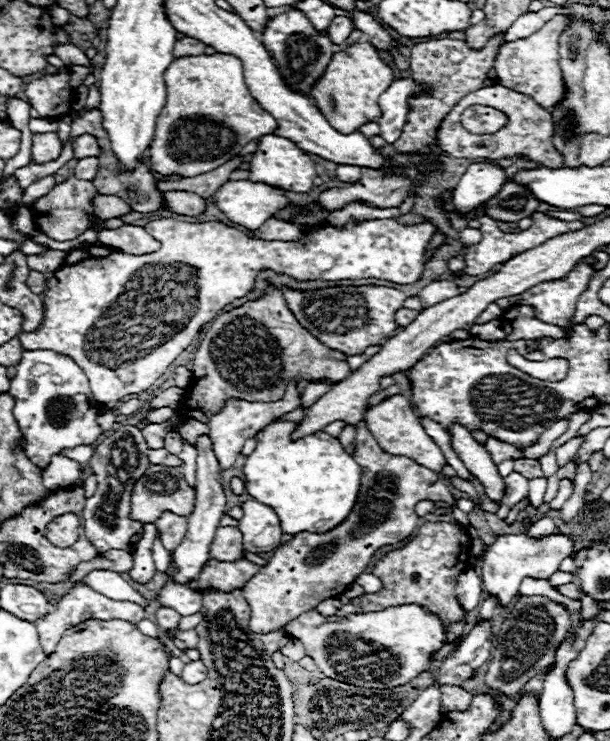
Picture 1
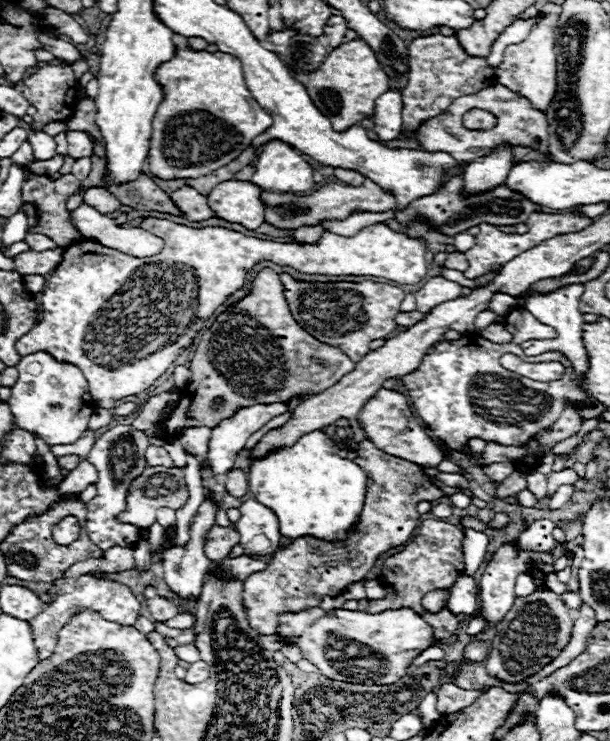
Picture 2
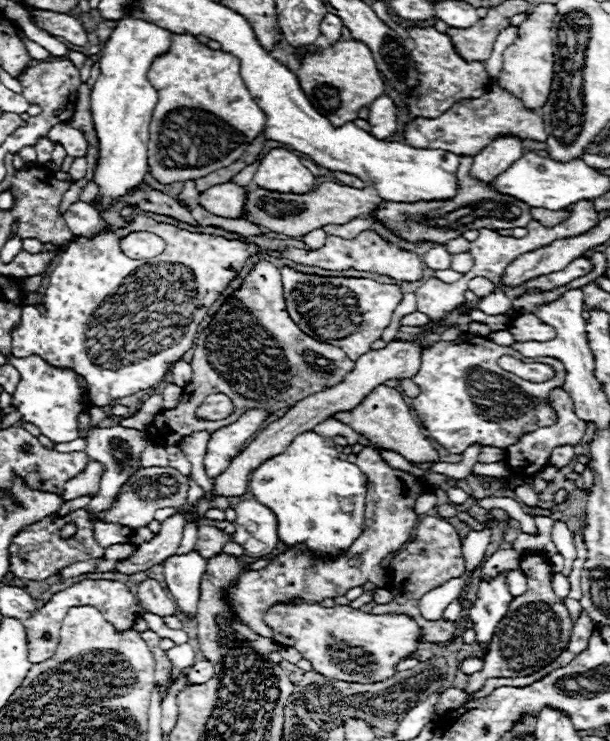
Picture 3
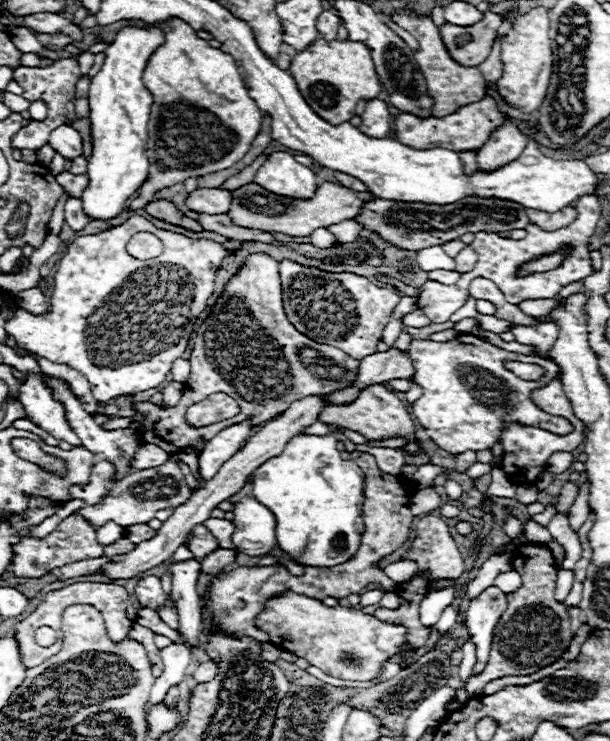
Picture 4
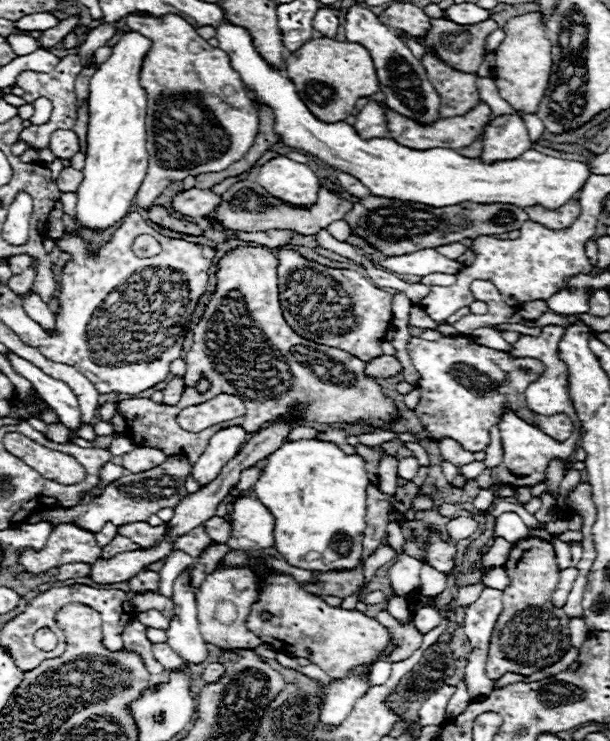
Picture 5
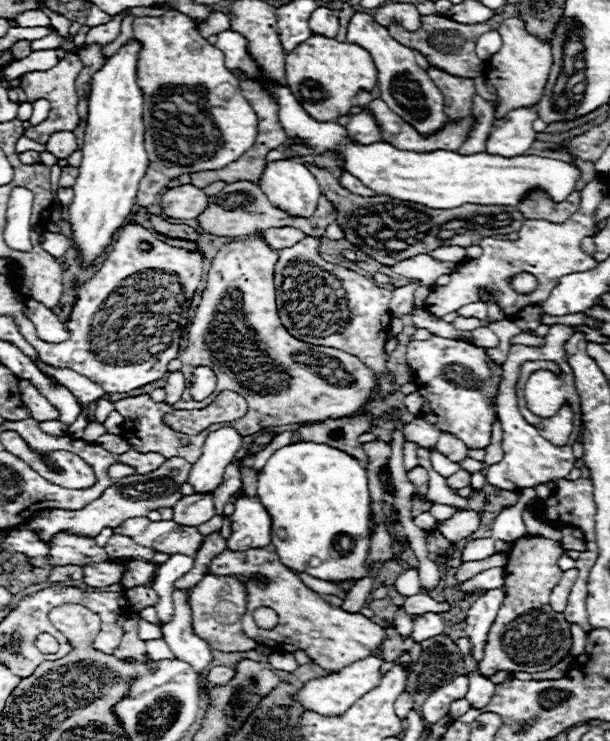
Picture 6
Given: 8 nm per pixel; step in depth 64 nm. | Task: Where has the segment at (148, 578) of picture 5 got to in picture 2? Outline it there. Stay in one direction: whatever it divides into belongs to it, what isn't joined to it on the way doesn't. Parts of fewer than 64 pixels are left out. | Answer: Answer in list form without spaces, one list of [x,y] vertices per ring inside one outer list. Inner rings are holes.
[[[146,586],[144,596],[146,596],[146,606],[148,606],[148,612],[152,614],[152,618],[166,622],[168,618],[174,618],[178,614],[178,608],[170,600],[160,598],[154,586]]]

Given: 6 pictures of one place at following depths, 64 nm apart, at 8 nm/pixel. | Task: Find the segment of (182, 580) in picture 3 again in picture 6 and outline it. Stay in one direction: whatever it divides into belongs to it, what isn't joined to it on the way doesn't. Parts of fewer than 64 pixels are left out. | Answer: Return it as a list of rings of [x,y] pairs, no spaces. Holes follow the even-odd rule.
[[[174,590],[174,616],[162,626],[162,638],[176,658],[188,662],[198,674],[212,662],[210,646],[196,638],[192,632],[192,612],[188,606],[186,590]]]

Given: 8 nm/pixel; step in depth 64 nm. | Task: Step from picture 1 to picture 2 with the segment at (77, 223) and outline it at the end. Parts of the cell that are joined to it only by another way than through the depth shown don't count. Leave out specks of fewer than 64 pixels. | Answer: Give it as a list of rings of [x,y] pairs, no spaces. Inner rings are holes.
[[[36,174],[28,176],[22,182],[22,208],[20,208],[28,218],[28,234],[44,234],[50,240],[54,240],[60,248],[82,238],[72,226],[70,212],[66,210],[68,196],[78,188],[80,188],[80,180],[76,180],[72,174],[66,174],[58,180],[52,180],[50,176],[36,176]]]

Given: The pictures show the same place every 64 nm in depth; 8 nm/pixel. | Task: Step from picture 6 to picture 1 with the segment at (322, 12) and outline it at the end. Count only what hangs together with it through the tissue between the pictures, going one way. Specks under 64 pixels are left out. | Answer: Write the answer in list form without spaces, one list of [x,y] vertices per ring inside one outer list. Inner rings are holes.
[[[336,16],[330,22],[330,26],[328,26],[326,32],[328,32],[328,36],[330,36],[330,40],[334,44],[342,44],[352,30],[354,30],[354,26],[352,26],[352,20],[348,16]]]

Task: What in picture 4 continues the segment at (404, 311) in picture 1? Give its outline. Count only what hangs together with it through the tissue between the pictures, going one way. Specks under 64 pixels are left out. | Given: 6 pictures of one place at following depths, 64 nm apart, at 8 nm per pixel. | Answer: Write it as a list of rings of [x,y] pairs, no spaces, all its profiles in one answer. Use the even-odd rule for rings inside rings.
[[[416,308],[414,312],[410,312],[410,314],[404,316],[404,324],[406,324],[406,326],[414,326],[414,328],[422,328],[422,326],[428,326],[430,320],[426,318],[426,314],[424,314],[422,310]]]

